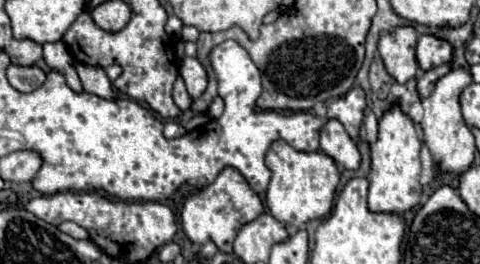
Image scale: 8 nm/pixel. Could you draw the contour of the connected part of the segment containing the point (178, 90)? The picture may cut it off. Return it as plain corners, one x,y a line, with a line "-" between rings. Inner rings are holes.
181,75
177,77
177,81
175,81
175,85
173,85
173,101
175,101
175,105
177,105
181,111
185,111
185,109
191,107
191,97
189,97
189,93
187,93
187,89
185,89
185,83
183,83

